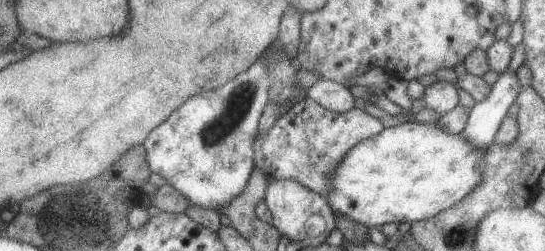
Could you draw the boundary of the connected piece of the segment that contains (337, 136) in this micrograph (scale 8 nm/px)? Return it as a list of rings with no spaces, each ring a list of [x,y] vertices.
[[[305,95],[281,114],[264,136],[259,134],[256,137],[256,165],[268,175],[270,183],[292,179],[327,198],[330,178],[342,157],[356,143],[377,135],[382,129],[375,117],[361,109],[351,108],[335,113]]]

